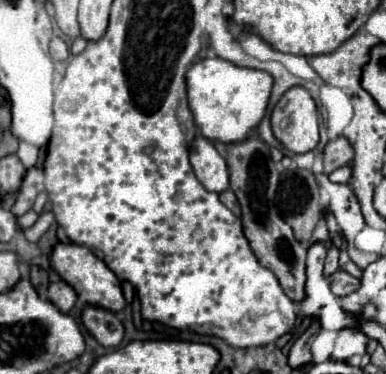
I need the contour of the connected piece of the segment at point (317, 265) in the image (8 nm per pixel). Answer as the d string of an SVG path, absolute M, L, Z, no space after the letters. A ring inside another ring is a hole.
M316 242L308 248L306 258L306 298L300 302L300 314L302 318L308 316L316 320L324 330L342 330L356 324L352 314L344 314L340 310L340 298L336 298L330 292L328 278L324 276L324 258L326 258L326 246L322 242Z

